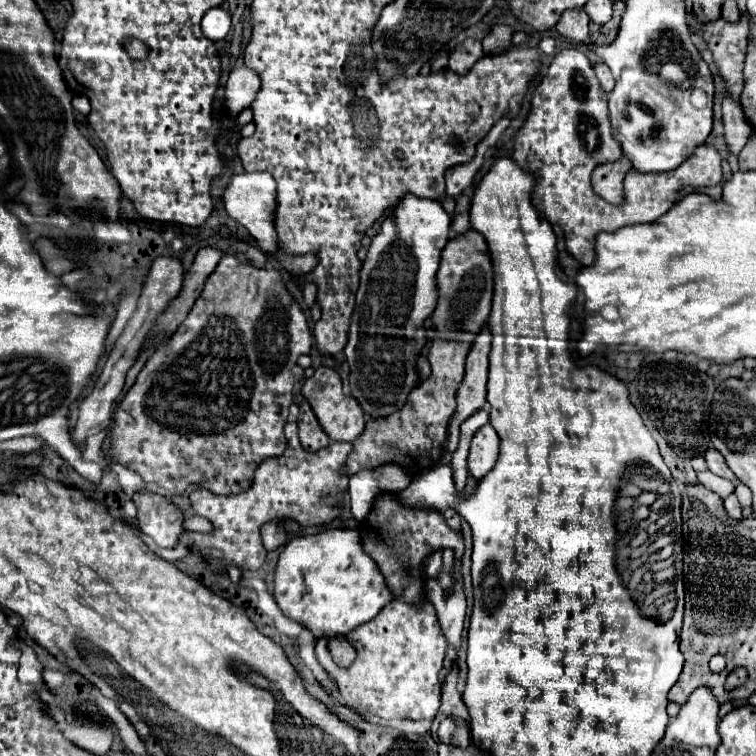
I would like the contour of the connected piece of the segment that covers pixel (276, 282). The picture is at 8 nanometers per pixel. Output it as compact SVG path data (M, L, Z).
M225 255L217 269L207 277L205 287L201 291L201 295L197 297L197 301L193 303L189 315L185 317L185 321L177 327L177 331L169 337L165 337L165 341L161 341L161 345L155 347L153 355L149 357L149 361L145 363L145 367L141 369L135 385L125 393L121 407L119 407L119 429L113 429L111 435L111 459L137 471L143 481L153 481L157 485L161 485L165 489L167 495L181 495L187 485L191 483L199 483L205 489L211 489L215 493L221 495L233 495L233 493L241 493L251 485L253 473L259 467L259 463L263 463L265 459L271 457L279 457L285 447L285 435L283 435L283 427L287 423L287 415L289 415L289 405L293 401L293 387L305 379L303 369L297 365L297 359L303 353L309 353L313 345L313 337L311 337L311 329L307 325L307 317L303 313L303 309L299 307L299 303L293 299L293 295L287 291L285 283L281 281L281 273L275 267L265 267L265 269L257 269L251 267L251 263L239 263L235 259L235 255Z

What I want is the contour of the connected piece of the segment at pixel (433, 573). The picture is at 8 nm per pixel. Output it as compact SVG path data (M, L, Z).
M441 551L429 555L429 559L425 561L425 573L427 573L429 577L437 577L439 569L441 569Z

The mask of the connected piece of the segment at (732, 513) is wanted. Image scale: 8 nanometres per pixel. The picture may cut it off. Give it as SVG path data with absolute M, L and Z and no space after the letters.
M729 495L729 497L725 499L725 511L727 511L727 515L729 515L731 519L735 519L735 521L741 521L741 519L743 519L741 505L739 505L739 501L737 501L735 495Z

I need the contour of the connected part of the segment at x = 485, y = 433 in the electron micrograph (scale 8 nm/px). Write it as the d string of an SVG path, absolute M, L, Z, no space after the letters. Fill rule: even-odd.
M487 423L483 425L471 441L469 449L469 471L475 479L481 479L489 469L493 469L499 455L499 437L497 431Z

